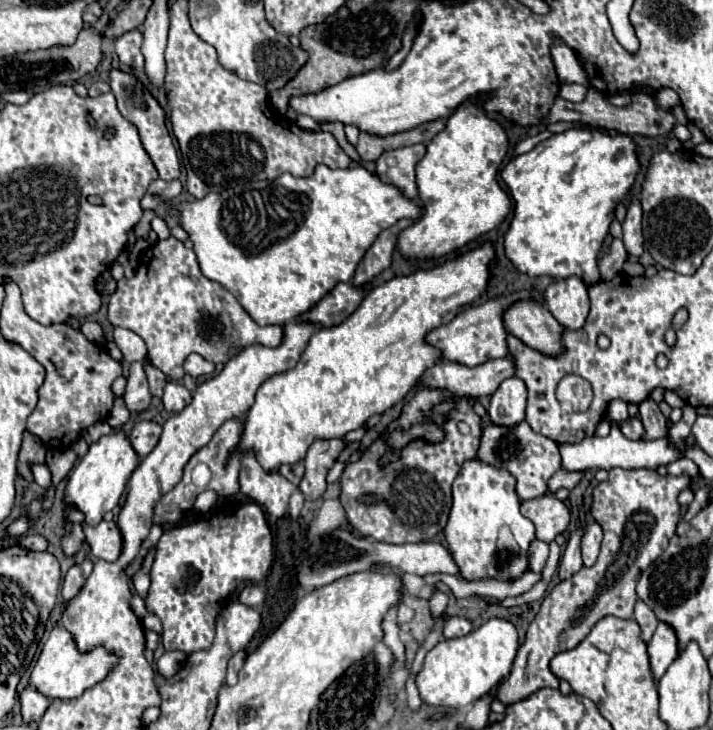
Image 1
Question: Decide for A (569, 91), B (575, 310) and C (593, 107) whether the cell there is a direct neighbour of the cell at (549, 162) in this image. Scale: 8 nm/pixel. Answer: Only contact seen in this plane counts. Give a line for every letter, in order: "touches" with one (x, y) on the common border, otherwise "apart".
A: apart
B: touches (572, 276)
C: touches (594, 125)

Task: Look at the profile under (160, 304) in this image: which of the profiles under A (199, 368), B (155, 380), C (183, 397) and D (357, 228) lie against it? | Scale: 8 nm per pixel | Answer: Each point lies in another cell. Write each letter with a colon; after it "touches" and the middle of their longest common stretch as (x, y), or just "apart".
A: touches (197, 354)
B: touches (157, 368)
C: touches (173, 380)
D: touches (231, 294)

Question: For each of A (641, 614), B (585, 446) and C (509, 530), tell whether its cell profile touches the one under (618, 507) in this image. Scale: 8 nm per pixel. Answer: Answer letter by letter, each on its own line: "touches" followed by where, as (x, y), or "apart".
A: touches (633, 607)
B: touches (633, 468)
C: apart

